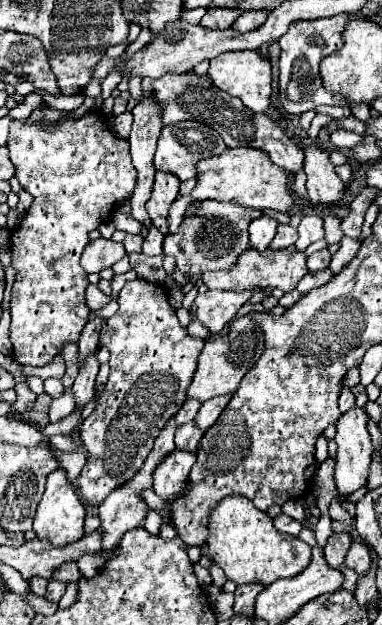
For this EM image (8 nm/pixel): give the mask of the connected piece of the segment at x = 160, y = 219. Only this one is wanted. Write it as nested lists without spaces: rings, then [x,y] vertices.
[[[162,170],[156,172],[152,196],[146,202],[146,210],[152,218],[152,224],[162,234],[166,234],[166,230],[168,230],[168,210],[170,210],[170,204],[178,196],[178,188],[180,188],[178,178],[174,178],[172,174],[162,174]]]

